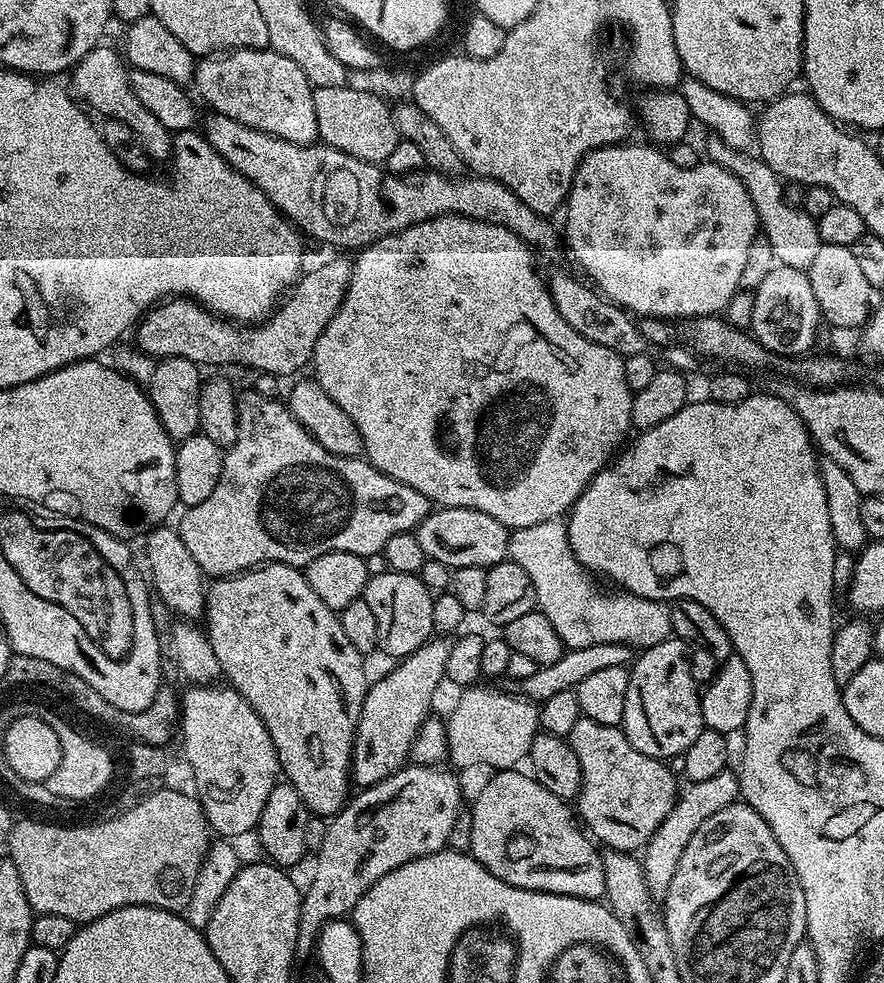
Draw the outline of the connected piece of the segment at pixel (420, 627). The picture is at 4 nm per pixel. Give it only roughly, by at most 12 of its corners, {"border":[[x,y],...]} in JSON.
{"border":[[369,575],[363,600],[378,649],[414,654],[433,639],[434,599],[419,575]]}

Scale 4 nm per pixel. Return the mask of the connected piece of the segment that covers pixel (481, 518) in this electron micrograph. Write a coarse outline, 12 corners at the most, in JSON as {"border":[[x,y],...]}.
{"border":[[437,507],[414,531],[448,570],[509,559],[509,528],[482,510]]}

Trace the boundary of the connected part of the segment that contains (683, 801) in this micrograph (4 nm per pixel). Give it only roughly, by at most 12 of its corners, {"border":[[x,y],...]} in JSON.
{"border":[[732,770],[683,789],[642,849],[646,886],[668,893],[686,842],[741,799]]}

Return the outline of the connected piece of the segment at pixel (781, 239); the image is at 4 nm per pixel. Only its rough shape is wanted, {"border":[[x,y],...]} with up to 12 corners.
{"border":[[712,134],[709,163],[744,186],[776,260],[807,269],[820,249],[817,219],[753,153]]}

